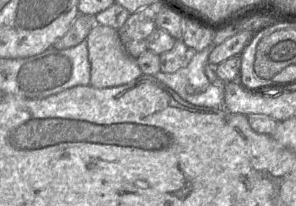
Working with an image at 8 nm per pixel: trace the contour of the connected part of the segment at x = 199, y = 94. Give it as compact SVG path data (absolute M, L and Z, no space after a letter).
M212 43L205 49L197 51L190 63L174 73L159 71L155 76L174 90L184 101L203 108L223 108L224 84L216 75L216 65L208 62L212 50L216 47Z

